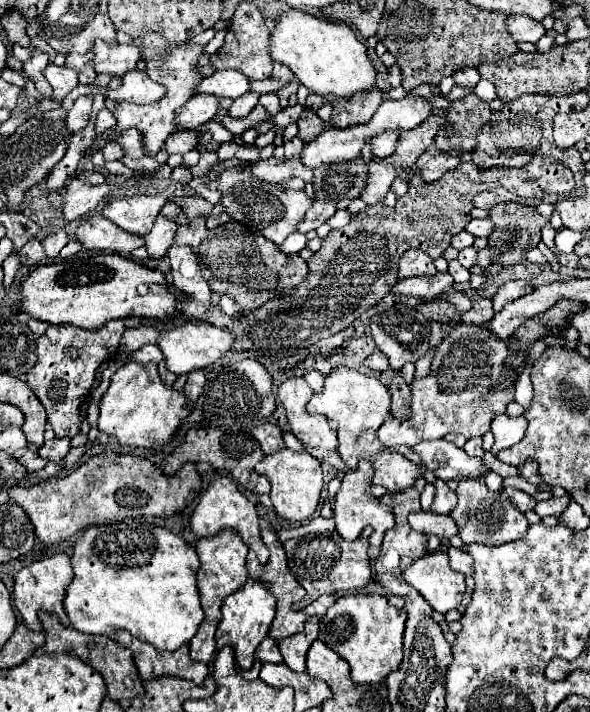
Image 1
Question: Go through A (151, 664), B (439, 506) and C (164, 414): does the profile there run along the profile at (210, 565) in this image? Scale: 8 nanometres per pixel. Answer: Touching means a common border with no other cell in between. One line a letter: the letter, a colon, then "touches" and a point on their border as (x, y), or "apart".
A: touches (195, 660)
B: apart
C: apart

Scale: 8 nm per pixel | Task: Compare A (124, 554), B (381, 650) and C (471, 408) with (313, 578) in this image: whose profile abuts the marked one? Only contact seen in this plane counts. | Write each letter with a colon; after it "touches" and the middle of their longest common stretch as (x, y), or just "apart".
A: apart
B: touches (348, 593)
C: apart

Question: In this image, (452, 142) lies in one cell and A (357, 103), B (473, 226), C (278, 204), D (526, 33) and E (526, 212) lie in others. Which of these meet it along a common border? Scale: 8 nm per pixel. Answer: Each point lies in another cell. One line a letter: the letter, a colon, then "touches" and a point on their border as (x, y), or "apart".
A: apart
B: apart
C: apart
D: apart
E: apart

